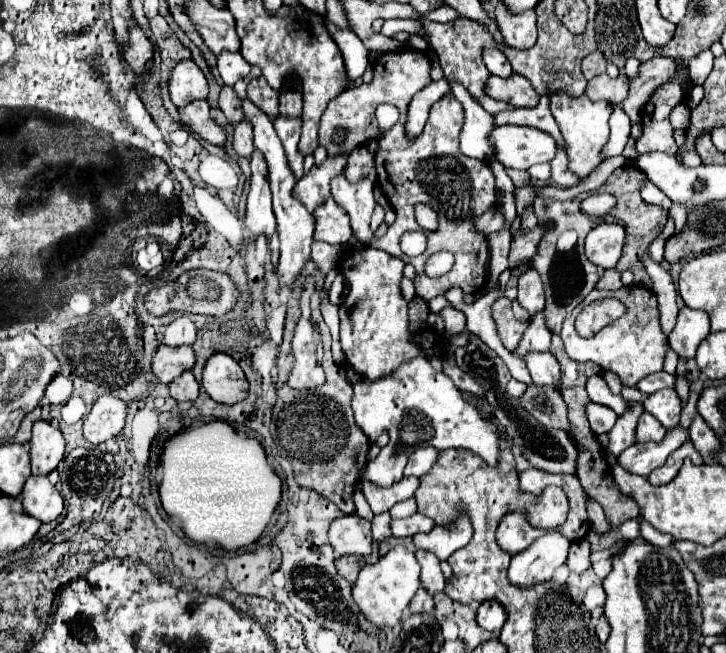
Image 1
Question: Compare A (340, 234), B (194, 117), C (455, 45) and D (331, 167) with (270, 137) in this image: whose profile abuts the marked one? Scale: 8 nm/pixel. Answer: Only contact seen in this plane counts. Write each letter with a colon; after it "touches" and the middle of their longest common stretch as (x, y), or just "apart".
A: touches (314, 225)
B: apart
C: apart
D: touches (299, 200)

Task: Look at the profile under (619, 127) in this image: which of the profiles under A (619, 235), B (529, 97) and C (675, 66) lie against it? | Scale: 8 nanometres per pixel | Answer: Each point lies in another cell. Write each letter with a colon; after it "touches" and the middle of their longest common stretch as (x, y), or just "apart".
A: apart
B: apart
C: touches (626, 113)

